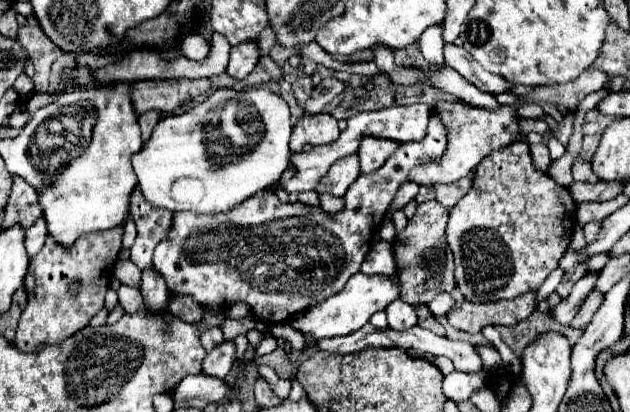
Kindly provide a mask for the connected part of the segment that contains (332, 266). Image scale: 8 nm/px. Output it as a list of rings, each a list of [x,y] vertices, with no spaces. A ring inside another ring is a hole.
[[[434,113],[430,117],[428,135],[424,141],[418,143],[404,143],[388,157],[388,161],[368,173],[360,175],[350,189],[346,191],[346,207],[340,213],[326,213],[322,207],[310,207],[302,203],[280,203],[276,193],[270,189],[262,189],[244,205],[236,205],[228,213],[214,213],[214,215],[194,215],[194,213],[176,213],[172,231],[168,239],[164,239],[154,251],[154,267],[164,277],[172,295],[192,295],[204,307],[222,307],[228,309],[230,305],[244,301],[252,307],[254,317],[264,321],[266,325],[286,323],[298,311],[304,311],[326,297],[332,297],[344,289],[346,281],[360,271],[360,265],[370,249],[374,223],[380,227],[384,215],[398,191],[398,187],[408,181],[408,171],[416,165],[438,161],[446,149],[446,129],[440,117]]]

